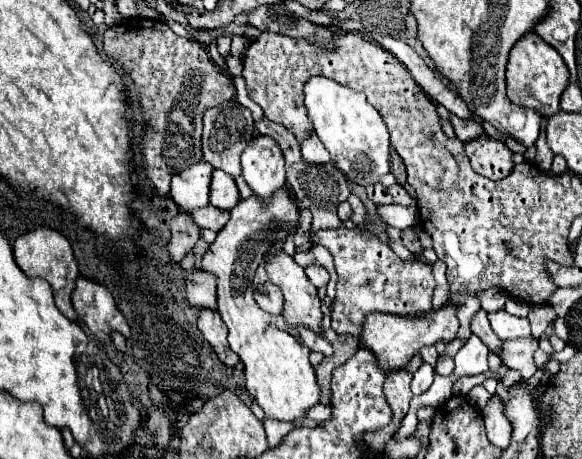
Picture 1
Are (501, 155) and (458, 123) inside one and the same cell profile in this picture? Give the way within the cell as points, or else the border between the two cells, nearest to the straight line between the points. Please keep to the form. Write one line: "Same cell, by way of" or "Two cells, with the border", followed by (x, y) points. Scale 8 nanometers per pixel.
Two cells, with the border (464, 143), (470, 142), (471, 140), (476, 140), (477, 138), (482, 138), (484, 135), (486, 135)

